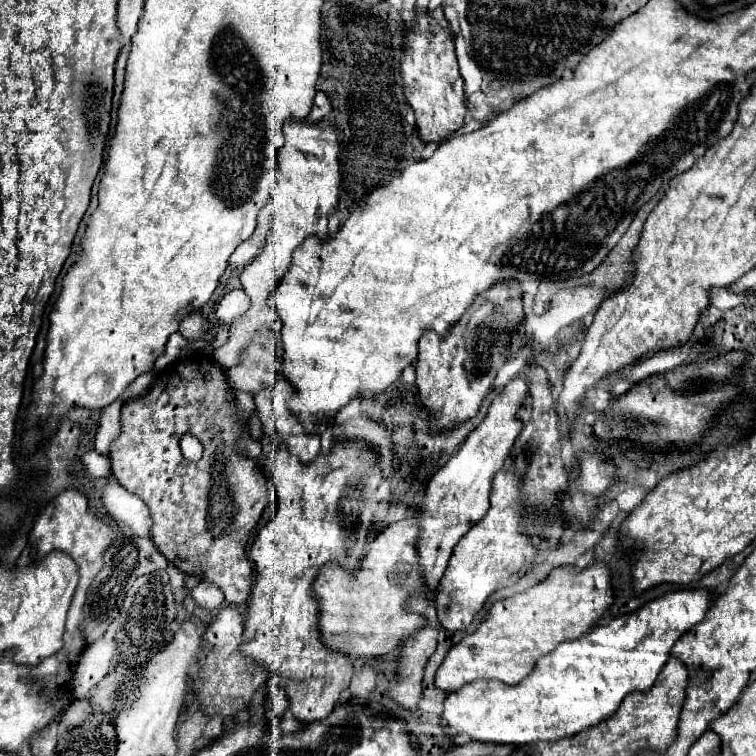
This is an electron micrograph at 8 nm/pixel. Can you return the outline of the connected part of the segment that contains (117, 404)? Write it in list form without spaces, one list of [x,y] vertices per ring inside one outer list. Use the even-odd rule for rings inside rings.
[[[123,397],[115,399],[109,407],[103,409],[101,417],[99,417],[99,427],[95,437],[95,450],[99,451],[101,455],[109,455],[111,453],[111,445],[113,441],[119,437],[121,427],[121,407],[123,407]]]

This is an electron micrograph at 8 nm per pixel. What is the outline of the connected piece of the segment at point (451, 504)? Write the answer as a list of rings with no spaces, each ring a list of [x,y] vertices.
[[[517,375],[515,379],[511,379],[503,387],[503,391],[497,393],[493,403],[489,405],[487,415],[469,433],[459,453],[453,455],[429,479],[427,497],[421,503],[423,525],[421,525],[421,535],[419,535],[419,555],[421,555],[419,561],[421,561],[423,573],[427,575],[429,589],[435,589],[435,585],[439,585],[443,571],[447,569],[449,557],[453,553],[453,547],[459,543],[459,539],[471,529],[471,525],[481,521],[481,517],[487,513],[495,473],[503,469],[505,461],[511,457],[515,439],[523,431],[523,421],[517,417],[517,413],[525,405],[527,393],[529,393],[527,377]]]

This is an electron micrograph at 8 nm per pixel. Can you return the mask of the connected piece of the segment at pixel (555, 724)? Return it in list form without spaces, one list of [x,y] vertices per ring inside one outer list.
[[[681,589],[669,591],[653,601],[647,601],[643,607],[613,617],[611,621],[595,627],[591,633],[563,641],[555,647],[553,653],[539,659],[535,671],[527,675],[519,685],[507,685],[495,679],[479,679],[471,685],[465,685],[459,691],[449,693],[445,699],[443,721],[447,725],[447,735],[469,735],[481,743],[511,743],[525,745],[535,741],[559,741],[573,737],[585,729],[595,727],[597,723],[609,719],[621,705],[623,697],[635,691],[647,691],[657,681],[663,665],[669,659],[669,653],[675,641],[685,635],[691,627],[705,619],[713,605],[713,593],[707,589]]]

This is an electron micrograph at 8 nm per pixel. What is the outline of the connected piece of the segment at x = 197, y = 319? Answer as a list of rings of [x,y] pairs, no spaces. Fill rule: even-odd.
[[[199,311],[189,313],[181,325],[179,325],[179,333],[187,333],[187,337],[199,337],[199,333],[203,333],[203,329],[209,329],[209,321],[201,317]]]

